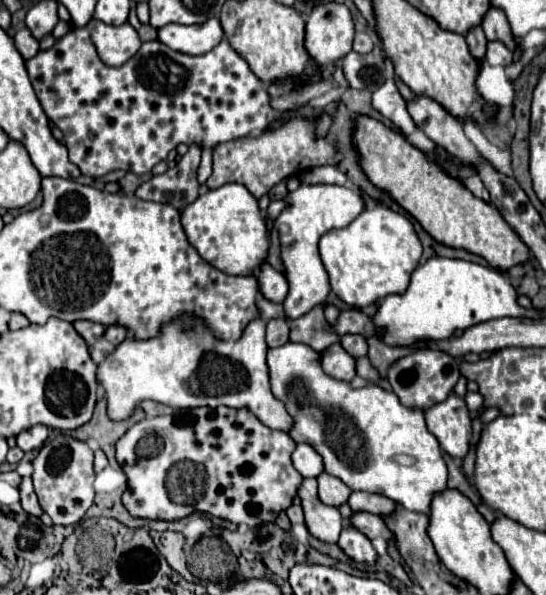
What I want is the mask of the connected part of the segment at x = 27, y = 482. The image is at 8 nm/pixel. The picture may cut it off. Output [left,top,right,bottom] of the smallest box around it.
[20,477,42,517]

